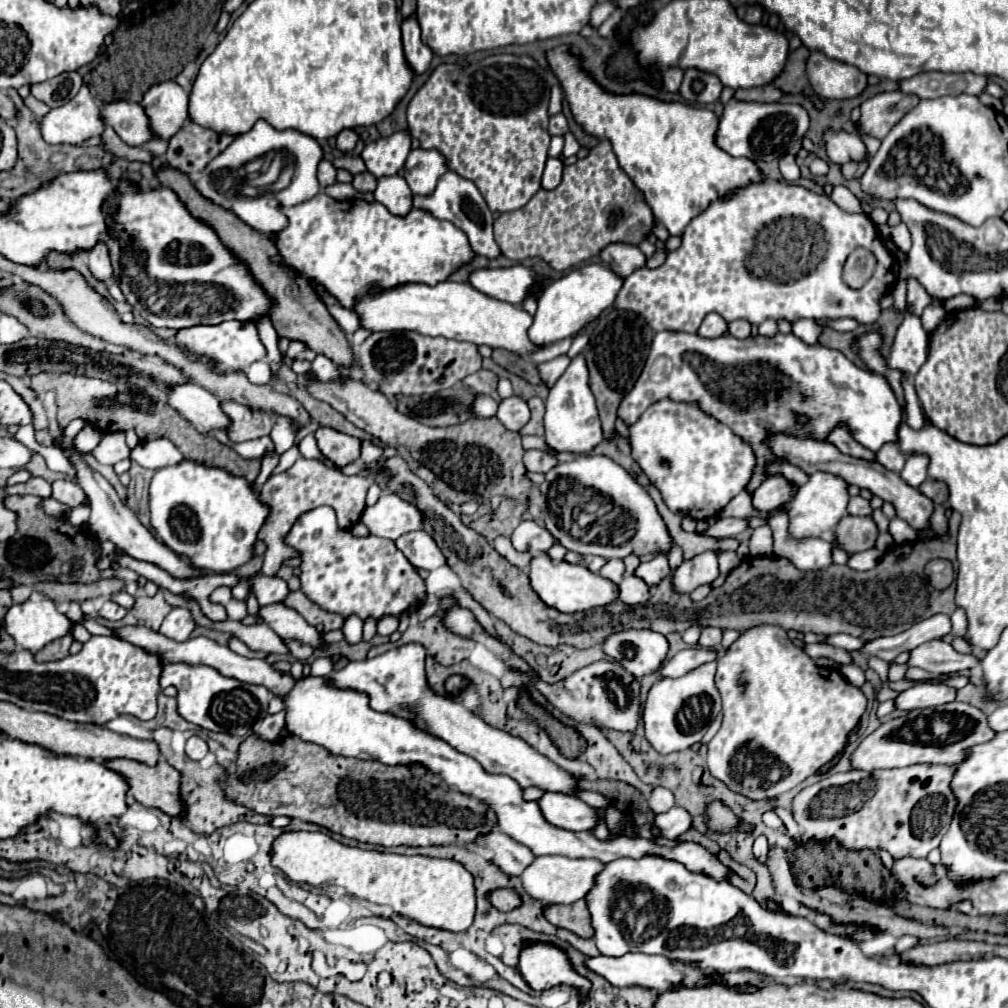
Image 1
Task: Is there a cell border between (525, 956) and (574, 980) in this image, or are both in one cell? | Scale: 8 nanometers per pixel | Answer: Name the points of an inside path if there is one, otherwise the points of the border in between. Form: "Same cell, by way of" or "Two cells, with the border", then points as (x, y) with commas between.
Same cell, by way of (550, 967)

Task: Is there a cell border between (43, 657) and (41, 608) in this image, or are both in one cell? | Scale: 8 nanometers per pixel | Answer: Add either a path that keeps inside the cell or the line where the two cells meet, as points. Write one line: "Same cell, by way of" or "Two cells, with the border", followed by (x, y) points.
Two cells, with the border (36, 655), (48, 643), (53, 643), (71, 632)

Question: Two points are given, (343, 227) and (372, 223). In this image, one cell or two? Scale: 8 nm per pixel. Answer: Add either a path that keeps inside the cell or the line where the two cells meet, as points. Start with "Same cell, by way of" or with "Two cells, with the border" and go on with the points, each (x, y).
Same cell, by way of (369, 226)

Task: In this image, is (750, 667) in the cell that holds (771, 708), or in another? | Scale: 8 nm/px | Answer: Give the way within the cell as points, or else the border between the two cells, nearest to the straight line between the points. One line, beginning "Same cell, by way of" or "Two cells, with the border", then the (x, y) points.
Same cell, by way of (772, 686)

